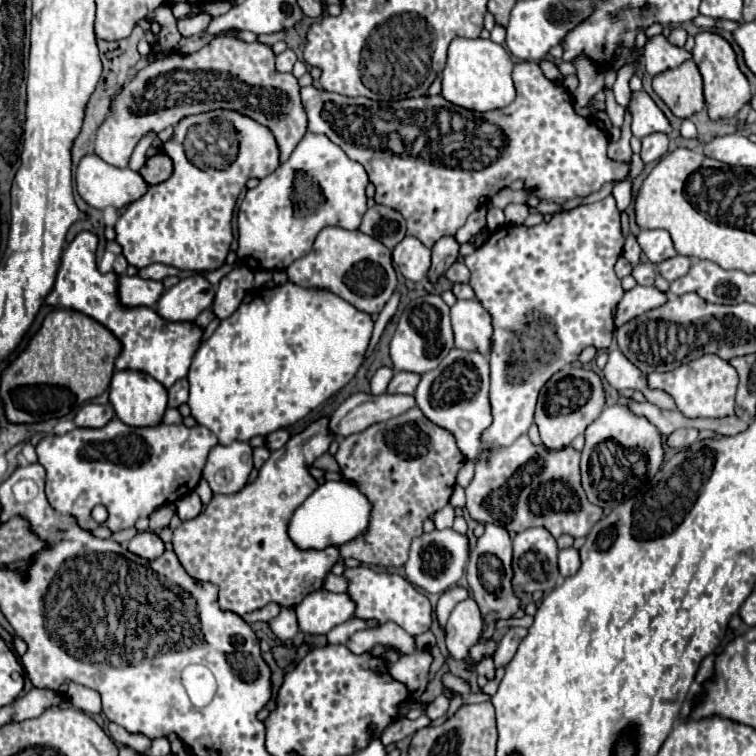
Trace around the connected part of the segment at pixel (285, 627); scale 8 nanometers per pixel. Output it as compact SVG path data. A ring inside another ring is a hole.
M281 608L279 616L275 616L273 620L269 620L269 628L283 642L289 640L289 638L293 638L295 632L297 632L297 616L295 616L295 610L293 608Z

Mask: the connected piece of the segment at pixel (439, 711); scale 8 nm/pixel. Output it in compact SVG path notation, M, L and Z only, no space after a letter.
M441 694L441 696L437 696L429 706L427 706L427 710L425 710L425 714L431 718L431 720L437 720L437 718L441 718L441 716L445 716L445 712L447 712L447 708L449 708L449 700Z

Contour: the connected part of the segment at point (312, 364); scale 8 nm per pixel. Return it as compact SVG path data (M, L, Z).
M287 282L283 286L275 286L273 290L269 290L269 294L265 294L261 290L257 290L257 292L251 290L245 296L245 300L241 302L241 306L237 308L237 312L231 314L229 318L225 318L219 324L219 328L213 332L213 336L209 340L205 340L199 346L199 350L195 352L195 358L193 358L189 376L187 376L187 380L189 380L189 402L187 404L191 408L191 416L197 420L197 424L213 430L219 438L219 444L223 444L223 446L227 446L233 440L247 442L253 436L259 436L259 434L267 436L273 430L287 428L287 426L295 424L297 420L305 418L309 412L313 412L319 404L323 404L329 396L339 392L345 384L349 384L349 380L355 376L355 372L363 364L369 340L371 340L371 332L373 332L373 320L369 314L357 310L355 306L351 306L349 302L345 302L343 298L337 298L335 294L331 294L327 290L307 290L307 288L301 288L301 286L291 284L291 282Z

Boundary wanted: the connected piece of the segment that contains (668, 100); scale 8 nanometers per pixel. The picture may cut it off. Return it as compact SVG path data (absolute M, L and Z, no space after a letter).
M693 60L653 76L653 90L679 118L689 118L705 108L703 78Z

